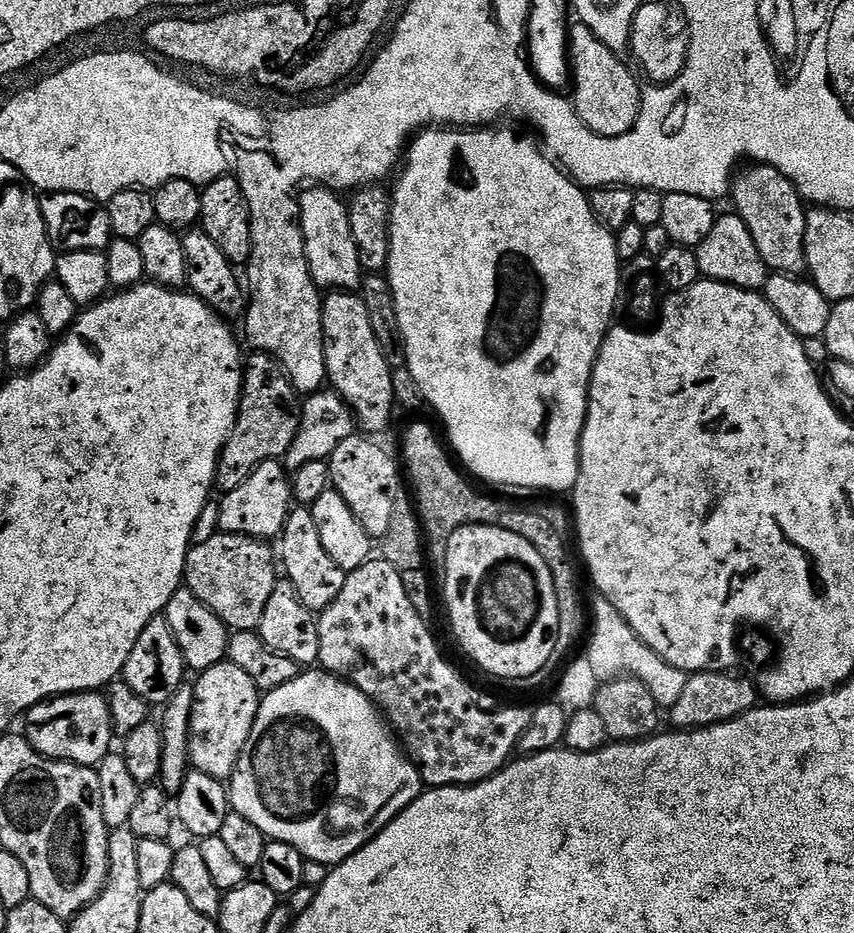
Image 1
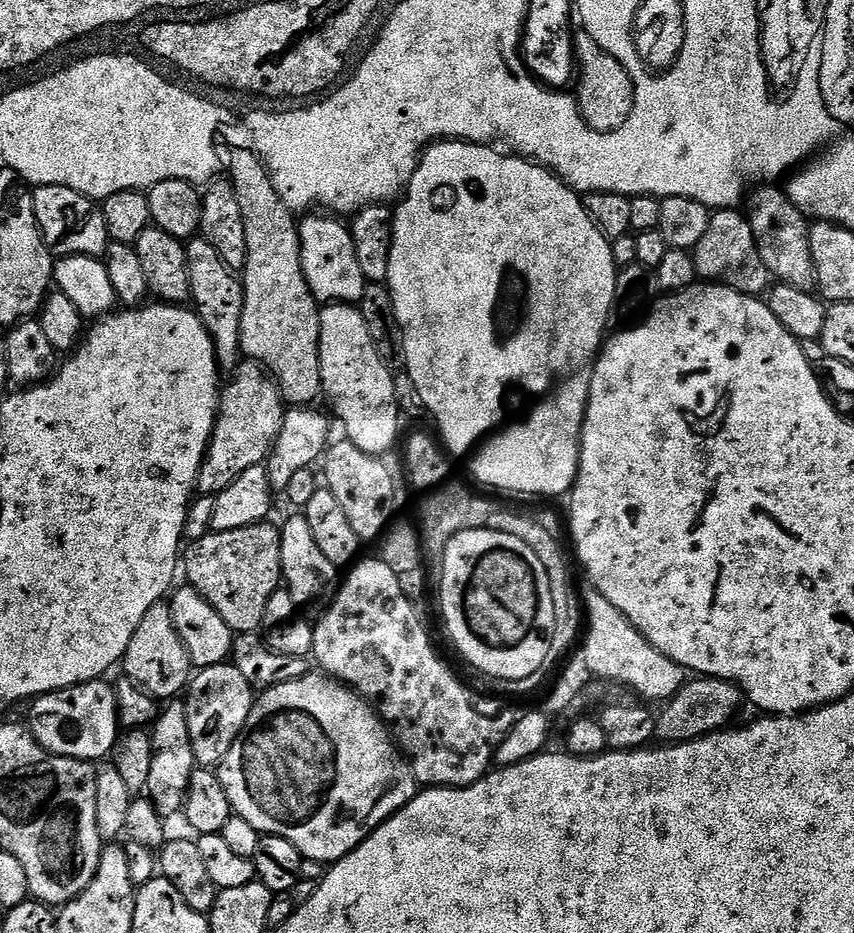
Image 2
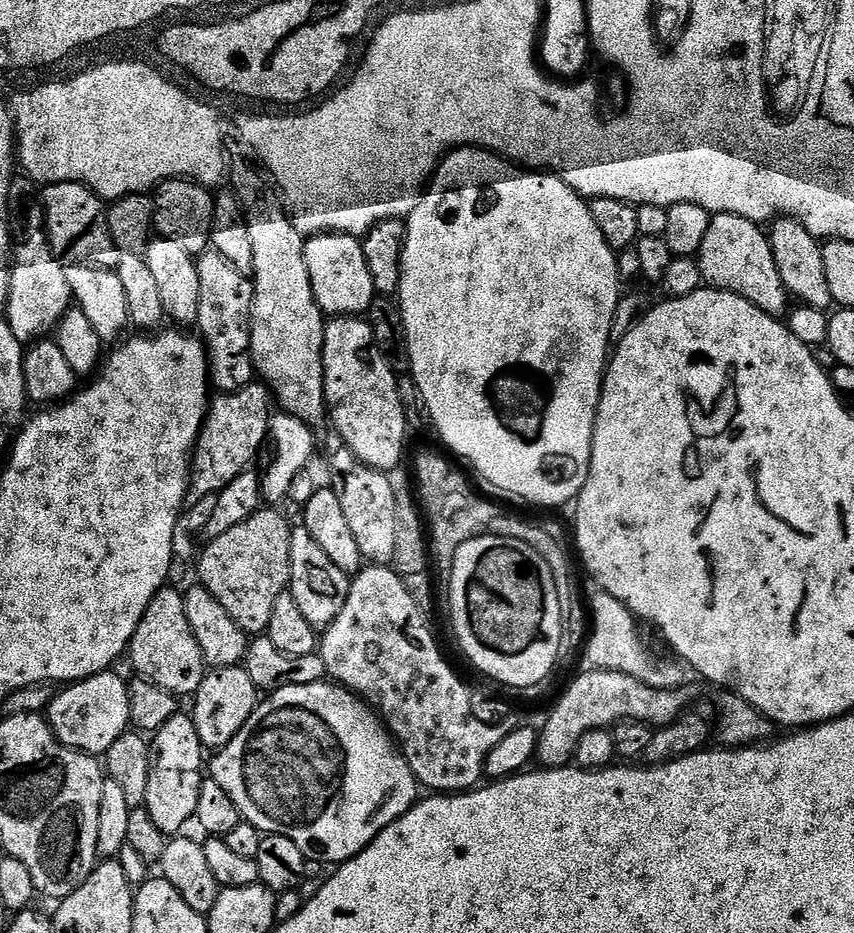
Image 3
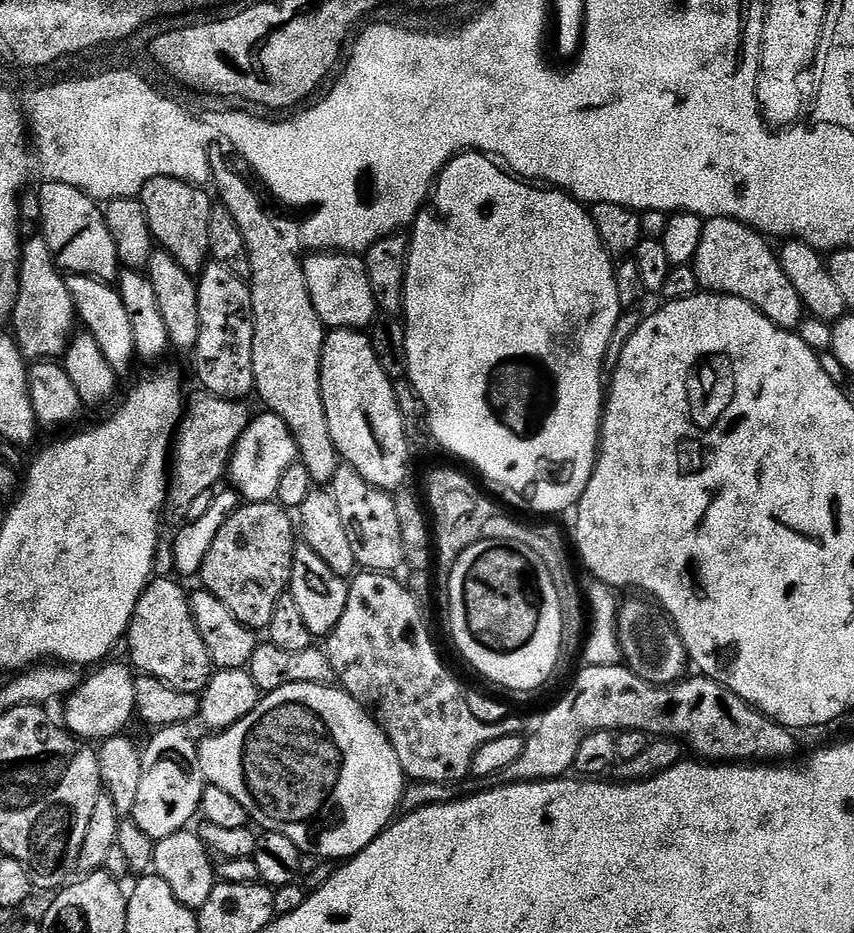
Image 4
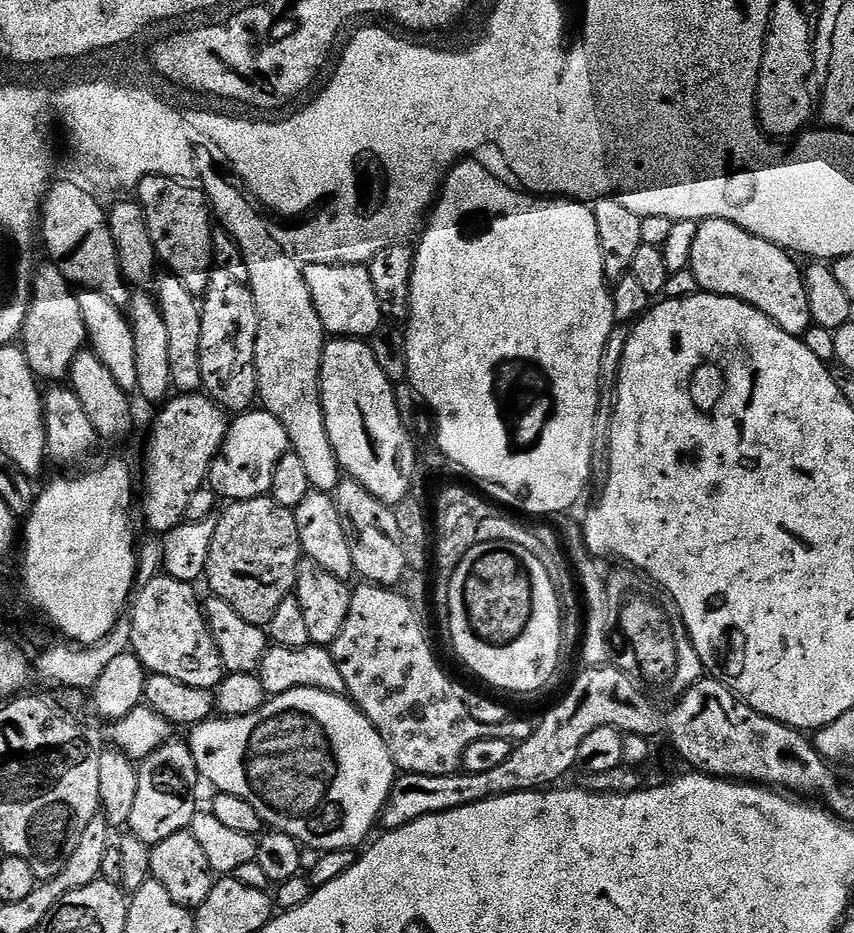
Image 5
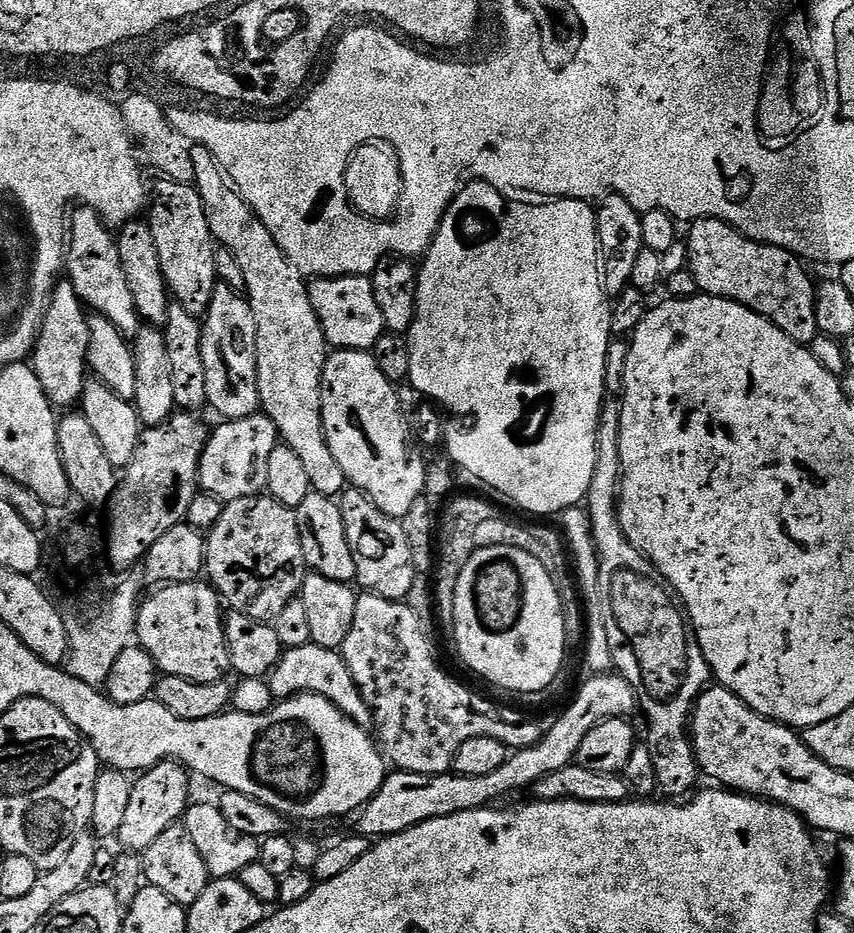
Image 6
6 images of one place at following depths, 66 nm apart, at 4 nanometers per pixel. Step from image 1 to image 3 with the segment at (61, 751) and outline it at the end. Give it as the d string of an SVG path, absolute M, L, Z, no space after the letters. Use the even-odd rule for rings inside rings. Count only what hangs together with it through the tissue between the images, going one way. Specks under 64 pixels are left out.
M109 670L61 687L61 692L49 702L46 711L46 719L53 734L67 748L87 752L89 756L103 757L110 746L118 742L120 735L129 731L132 719L128 685L129 681L123 680L116 670Z

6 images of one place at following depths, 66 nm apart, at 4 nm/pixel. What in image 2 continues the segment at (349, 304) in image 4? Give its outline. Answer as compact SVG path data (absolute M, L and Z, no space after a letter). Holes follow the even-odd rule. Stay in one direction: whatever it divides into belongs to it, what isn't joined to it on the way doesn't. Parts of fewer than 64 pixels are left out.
M308 214L302 224L306 275L312 296L321 305L354 304L363 301L370 281L364 277L358 262L356 242L352 239L349 225L339 224L339 219L328 214Z

